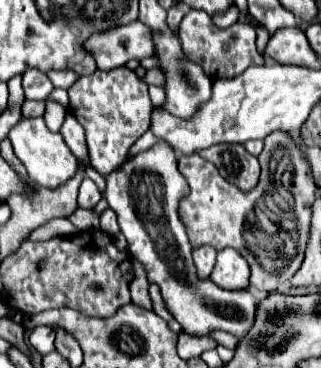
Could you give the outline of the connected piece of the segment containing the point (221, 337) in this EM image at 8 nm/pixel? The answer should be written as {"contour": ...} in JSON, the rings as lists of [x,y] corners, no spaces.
{"contour":[[[215,329],[215,331],[211,331],[209,333],[219,345],[225,345],[225,347],[229,347],[229,349],[235,349],[235,345],[237,345],[237,337],[235,335],[231,335],[231,333],[225,333],[225,331],[219,331],[219,329]]]}

